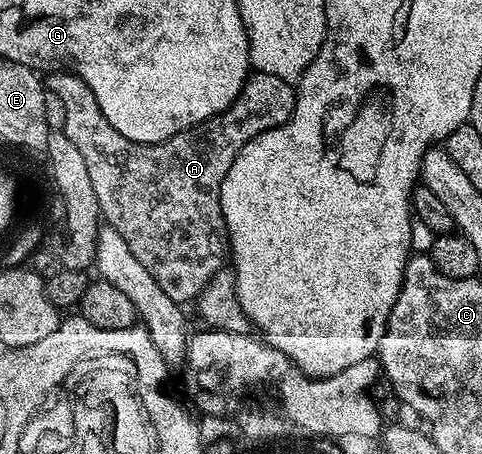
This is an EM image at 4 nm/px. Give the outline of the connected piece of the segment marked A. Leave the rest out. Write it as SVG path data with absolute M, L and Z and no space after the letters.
M60 69L55 73L49 74L46 79L46 87L47 90L53 91L63 101L63 104L66 105L64 136L70 141L74 141L74 146L78 148L86 161L86 173L90 173L90 185L94 185L94 197L98 197L98 205L100 206L103 222L107 226L114 228L118 233L122 233L122 241L126 241L126 245L130 245L130 253L134 253L134 257L138 257L138 261L142 261L142 265L146 265L146 273L150 273L150 277L154 277L154 281L158 281L158 285L162 285L162 293L166 293L166 297L170 297L181 305L191 304L199 296L201 289L222 269L218 265L216 253L210 251L210 225L214 221L214 211L216 211L218 205L200 205L200 201L204 201L204 197L220 195L220 183L226 177L234 157L246 143L270 129L281 127L290 118L296 108L295 86L289 80L282 77L274 77L274 73L256 71L249 74L243 89L238 93L238 97L223 113L210 117L205 123L200 123L197 127L191 127L190 130L178 133L161 143L135 143L126 137L122 137L122 133L118 133L118 129L114 129L114 125L110 125L110 121L106 121L102 109L98 109L98 101L94 101L94 93L90 93L86 81L82 81L80 76L72 74L71 70Z

